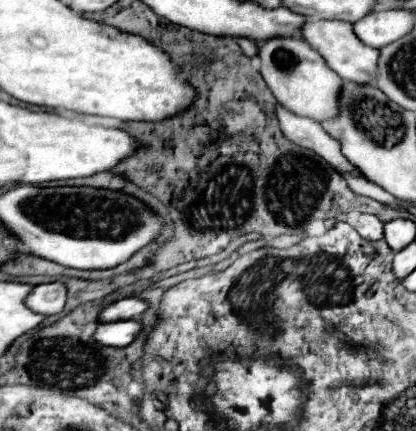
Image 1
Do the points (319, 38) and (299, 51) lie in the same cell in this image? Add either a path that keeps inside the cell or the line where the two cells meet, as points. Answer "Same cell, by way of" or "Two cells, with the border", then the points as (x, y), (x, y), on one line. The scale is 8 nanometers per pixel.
Two cells, with the border (304, 40), (315, 50), (319, 51), (319, 54), (325, 59), (327, 66), (339, 74), (346, 83)

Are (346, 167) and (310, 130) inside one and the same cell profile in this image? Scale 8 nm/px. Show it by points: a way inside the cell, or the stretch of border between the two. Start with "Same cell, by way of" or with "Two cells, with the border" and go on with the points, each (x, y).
Same cell, by way of (329, 148)

